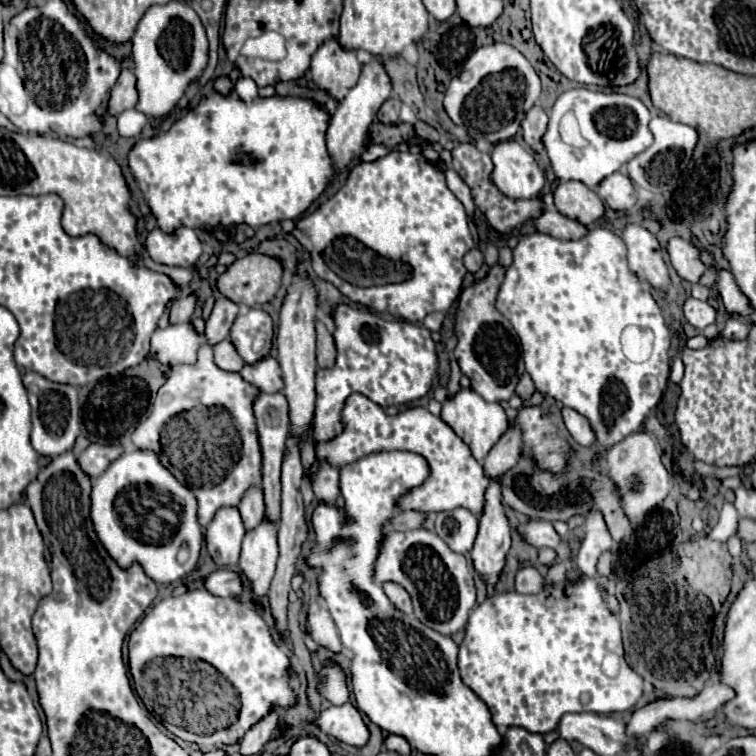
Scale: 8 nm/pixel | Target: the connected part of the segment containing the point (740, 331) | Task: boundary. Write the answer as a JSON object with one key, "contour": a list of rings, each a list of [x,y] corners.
{"contour":[[[730,315],[730,319],[726,321],[724,329],[722,329],[722,337],[726,339],[746,339],[750,331],[750,323],[744,321],[738,315]]]}

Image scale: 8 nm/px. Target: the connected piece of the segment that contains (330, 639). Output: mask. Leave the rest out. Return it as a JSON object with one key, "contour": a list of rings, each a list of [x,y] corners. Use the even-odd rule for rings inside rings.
{"contour":[[[310,609],[308,611],[308,631],[310,637],[324,649],[338,655],[342,651],[342,643],[336,631],[336,625],[332,623],[332,617],[326,615],[326,609]]]}

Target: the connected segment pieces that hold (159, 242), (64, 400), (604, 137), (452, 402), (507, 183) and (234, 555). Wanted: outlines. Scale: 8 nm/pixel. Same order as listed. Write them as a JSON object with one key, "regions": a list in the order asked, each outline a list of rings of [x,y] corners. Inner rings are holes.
{"regions":[[[[180,227],[172,235],[164,235],[160,229],[154,229],[146,237],[146,249],[156,263],[174,265],[174,267],[192,267],[202,255],[202,243],[194,229]]],[[[30,371],[24,375],[24,385],[28,389],[30,405],[32,405],[32,447],[46,457],[62,455],[70,451],[80,435],[80,403],[78,389],[72,385],[60,385],[44,379],[42,375]]],[[[586,87],[564,91],[554,107],[550,109],[550,123],[542,137],[550,167],[560,181],[580,181],[590,189],[596,189],[600,181],[616,173],[624,163],[642,153],[652,145],[652,133],[648,129],[652,115],[640,99],[620,95],[620,93],[600,93]],[[566,113],[574,113],[580,135],[586,139],[584,147],[574,147],[562,141],[560,137],[560,119]]],[[[462,389],[456,395],[450,395],[442,403],[442,419],[454,429],[454,433],[470,447],[476,461],[482,461],[488,451],[498,443],[498,439],[508,429],[508,419],[504,409],[498,403],[484,401],[474,389]]],[[[514,139],[498,143],[492,151],[492,181],[512,199],[534,199],[540,195],[546,179],[532,153]]],[[[222,507],[206,527],[206,547],[218,565],[238,563],[244,539],[244,523],[238,507]]]]}

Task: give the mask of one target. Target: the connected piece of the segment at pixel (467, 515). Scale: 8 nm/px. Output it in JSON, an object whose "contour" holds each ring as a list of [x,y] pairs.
{"contour":[[[454,509],[436,515],[436,533],[452,547],[456,553],[468,553],[474,545],[478,533],[478,517],[468,509]]]}

